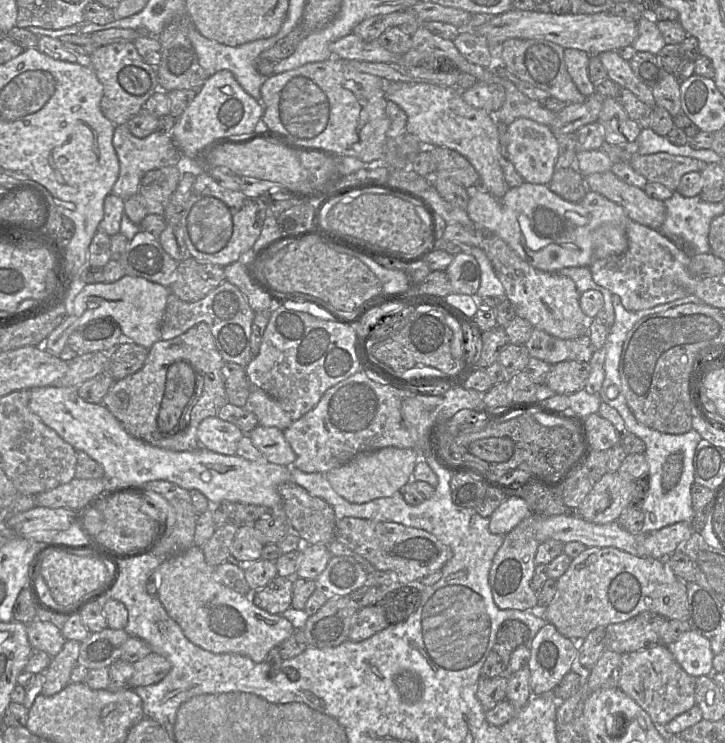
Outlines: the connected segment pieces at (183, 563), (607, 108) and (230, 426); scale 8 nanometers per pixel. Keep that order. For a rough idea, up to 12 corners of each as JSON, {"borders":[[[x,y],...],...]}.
{"borders":[[[193,545],[156,595],[193,644],[264,662],[295,628],[223,585]],[[604,98],[598,122],[604,140],[634,142],[642,130],[621,104]],[[218,416],[203,419],[199,444],[235,455],[244,433]]]}

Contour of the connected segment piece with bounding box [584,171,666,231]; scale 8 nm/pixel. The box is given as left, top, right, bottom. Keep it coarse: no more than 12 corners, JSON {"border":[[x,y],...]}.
{"border":[[612,171],[590,174],[588,190],[620,205],[631,221],[660,231],[663,201]]}

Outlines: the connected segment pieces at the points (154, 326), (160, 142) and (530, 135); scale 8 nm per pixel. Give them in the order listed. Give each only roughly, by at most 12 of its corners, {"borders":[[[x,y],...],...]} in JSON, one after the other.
{"borders":[[[129,275],[86,284],[43,348],[59,356],[74,330],[109,317],[125,340],[161,339],[169,288]],[[115,126],[120,168],[111,193],[123,200],[139,192],[147,172],[183,166],[172,136],[145,138]],[[517,118],[509,160],[525,182],[548,185],[559,145],[549,126]]]}

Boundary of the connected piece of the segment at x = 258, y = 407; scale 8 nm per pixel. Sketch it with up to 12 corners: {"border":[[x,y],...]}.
{"border":[[252,386],[245,408],[259,425],[284,431],[293,422],[276,400]]}

